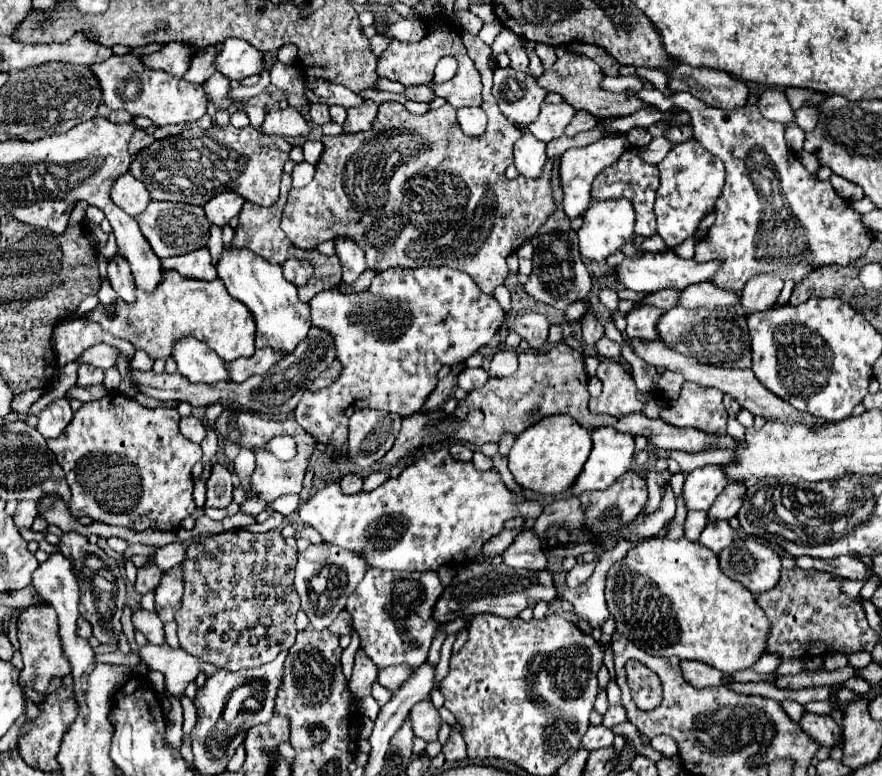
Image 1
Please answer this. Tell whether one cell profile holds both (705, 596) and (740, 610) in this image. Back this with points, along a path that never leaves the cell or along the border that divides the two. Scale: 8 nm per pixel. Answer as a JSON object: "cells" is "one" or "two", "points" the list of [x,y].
{"cells":"one","points":[[721,609]]}

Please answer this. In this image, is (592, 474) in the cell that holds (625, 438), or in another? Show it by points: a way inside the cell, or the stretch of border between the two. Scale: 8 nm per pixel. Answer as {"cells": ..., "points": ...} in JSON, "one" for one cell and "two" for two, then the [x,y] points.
{"cells":"one","points":[[623,452],[600,468]]}

